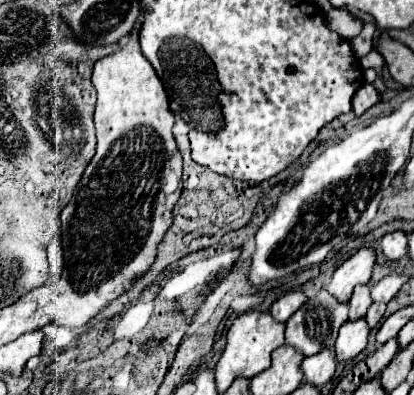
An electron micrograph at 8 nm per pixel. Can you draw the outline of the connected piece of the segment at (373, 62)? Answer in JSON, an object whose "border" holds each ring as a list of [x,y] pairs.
{"border":[[[372,50],[370,54],[366,54],[364,58],[360,58],[360,66],[362,66],[362,70],[368,70],[368,68],[374,68],[378,74],[382,74],[382,66],[384,66],[384,58],[376,52],[376,50]]]}

